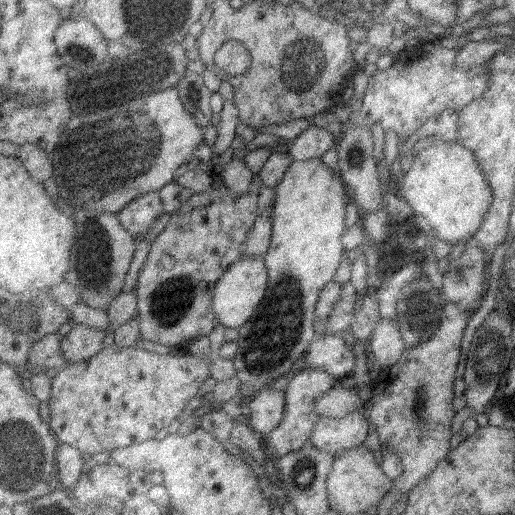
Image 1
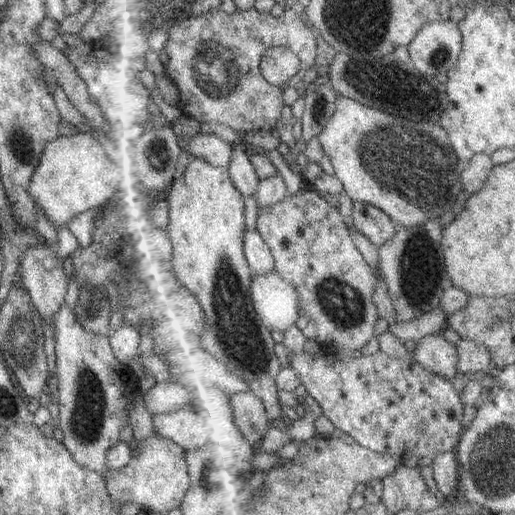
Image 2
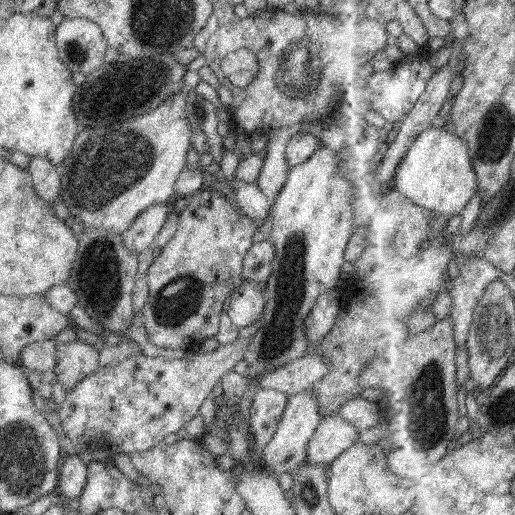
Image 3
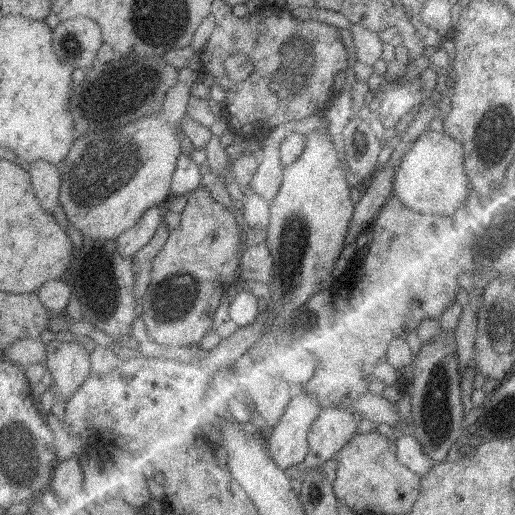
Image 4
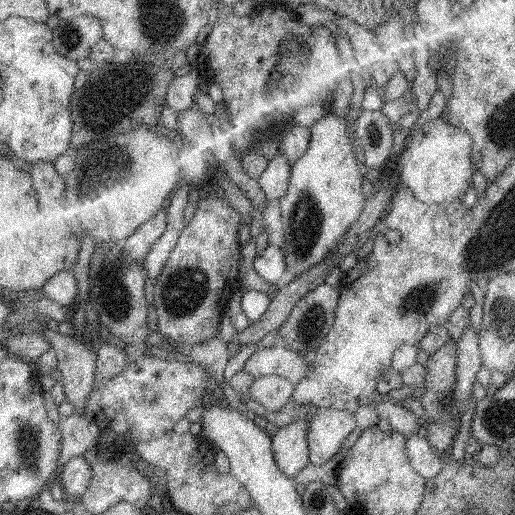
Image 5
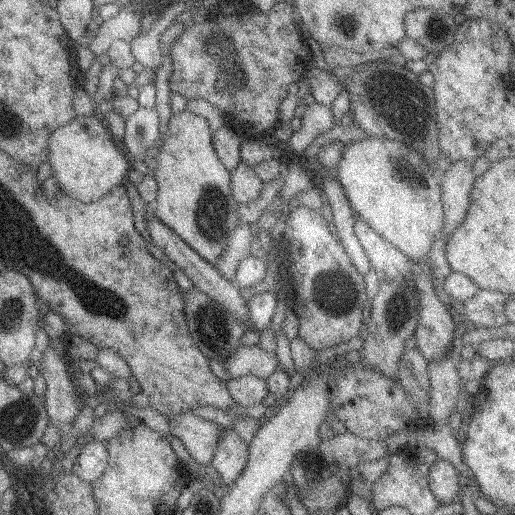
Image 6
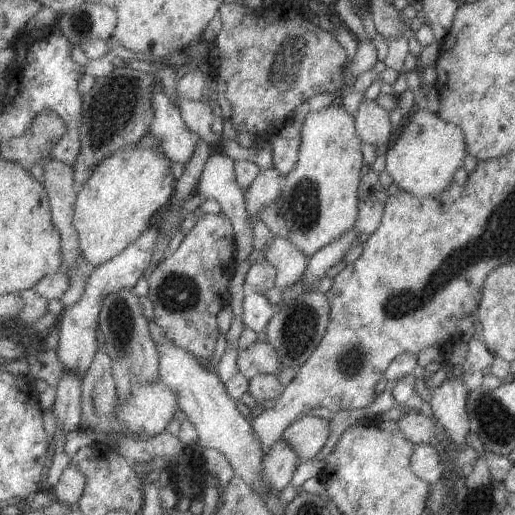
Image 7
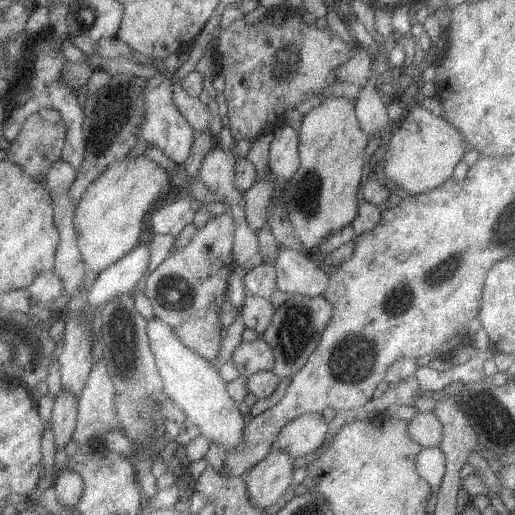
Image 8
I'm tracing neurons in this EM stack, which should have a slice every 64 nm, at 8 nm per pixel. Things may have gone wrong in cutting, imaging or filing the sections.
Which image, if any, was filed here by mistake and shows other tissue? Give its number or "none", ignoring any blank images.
none

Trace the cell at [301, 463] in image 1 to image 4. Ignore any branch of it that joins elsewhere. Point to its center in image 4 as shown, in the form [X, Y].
[320, 499]

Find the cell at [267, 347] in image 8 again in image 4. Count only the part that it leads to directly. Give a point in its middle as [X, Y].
[296, 366]

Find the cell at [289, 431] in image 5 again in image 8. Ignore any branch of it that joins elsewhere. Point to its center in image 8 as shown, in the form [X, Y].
[267, 484]

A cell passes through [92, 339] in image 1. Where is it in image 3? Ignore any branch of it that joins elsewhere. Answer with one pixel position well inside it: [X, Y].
[76, 362]

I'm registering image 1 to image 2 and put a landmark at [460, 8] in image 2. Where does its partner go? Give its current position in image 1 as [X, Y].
[55, 2]

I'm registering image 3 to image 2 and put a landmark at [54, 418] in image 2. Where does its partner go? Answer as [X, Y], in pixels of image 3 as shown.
[458, 419]

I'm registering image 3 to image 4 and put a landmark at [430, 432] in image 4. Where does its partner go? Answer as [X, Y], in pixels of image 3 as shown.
[424, 430]

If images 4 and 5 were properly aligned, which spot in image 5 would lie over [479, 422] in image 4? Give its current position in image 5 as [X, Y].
[480, 423]

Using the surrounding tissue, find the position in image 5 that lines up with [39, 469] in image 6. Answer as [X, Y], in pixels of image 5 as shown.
[480, 467]

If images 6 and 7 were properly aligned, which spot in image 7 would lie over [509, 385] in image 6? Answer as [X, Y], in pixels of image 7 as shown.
[5, 385]

